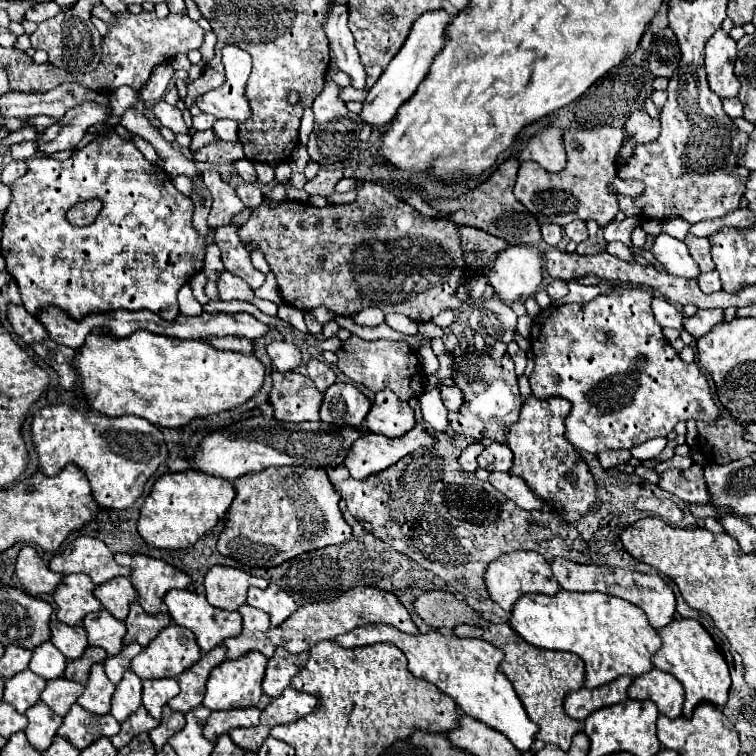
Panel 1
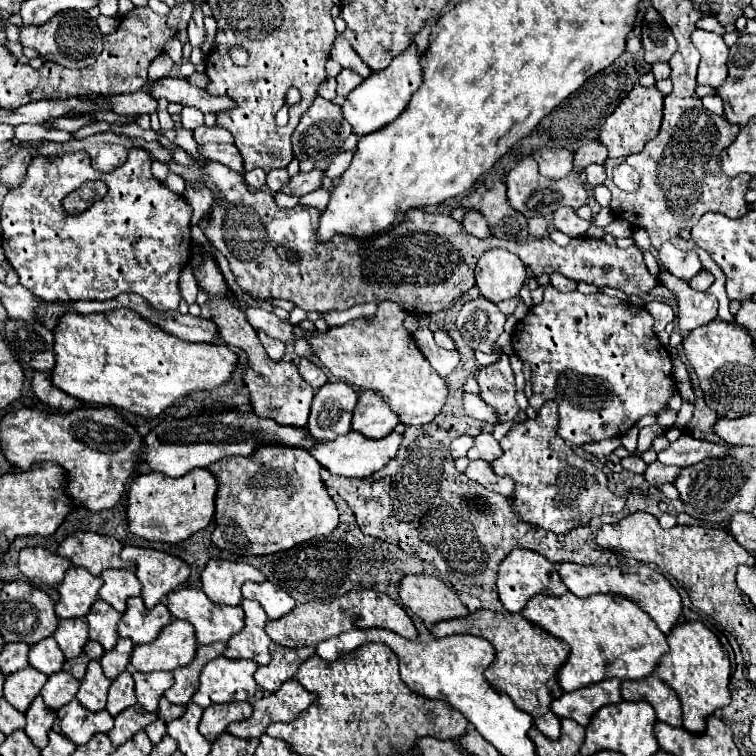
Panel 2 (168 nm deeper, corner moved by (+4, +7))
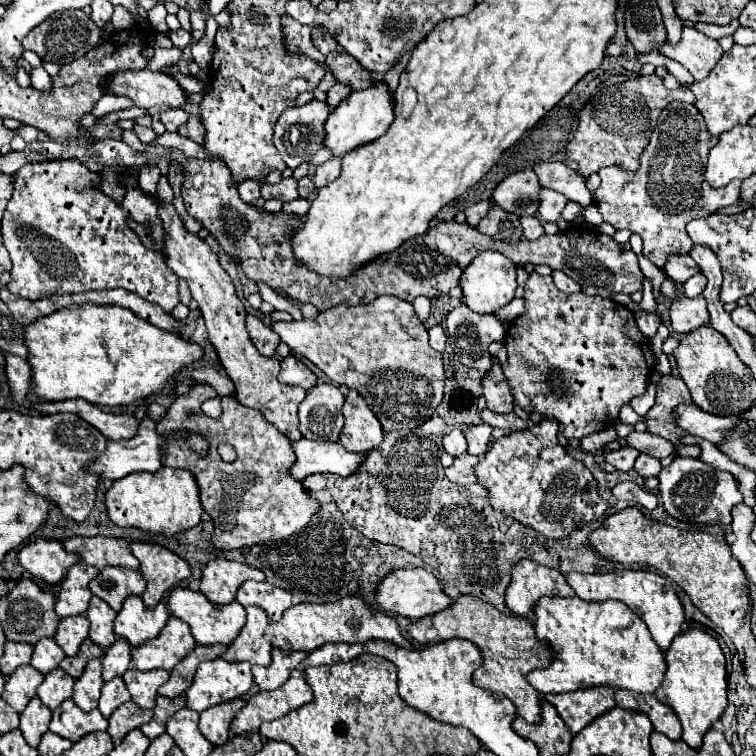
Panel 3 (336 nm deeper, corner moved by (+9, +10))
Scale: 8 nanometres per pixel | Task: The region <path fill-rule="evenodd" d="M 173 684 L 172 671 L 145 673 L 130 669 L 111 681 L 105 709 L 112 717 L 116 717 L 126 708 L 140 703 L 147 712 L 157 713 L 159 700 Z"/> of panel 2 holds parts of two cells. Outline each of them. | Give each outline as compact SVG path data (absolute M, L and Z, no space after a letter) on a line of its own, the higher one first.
M130 669L134 679L134 688L137 703L145 708L147 712L157 713L159 700L164 692L174 684L172 671L138 672Z
M131 671L123 672L117 679L111 681L110 689L107 692L106 711L112 717L116 717L126 710L137 704L136 693L134 688L134 679Z

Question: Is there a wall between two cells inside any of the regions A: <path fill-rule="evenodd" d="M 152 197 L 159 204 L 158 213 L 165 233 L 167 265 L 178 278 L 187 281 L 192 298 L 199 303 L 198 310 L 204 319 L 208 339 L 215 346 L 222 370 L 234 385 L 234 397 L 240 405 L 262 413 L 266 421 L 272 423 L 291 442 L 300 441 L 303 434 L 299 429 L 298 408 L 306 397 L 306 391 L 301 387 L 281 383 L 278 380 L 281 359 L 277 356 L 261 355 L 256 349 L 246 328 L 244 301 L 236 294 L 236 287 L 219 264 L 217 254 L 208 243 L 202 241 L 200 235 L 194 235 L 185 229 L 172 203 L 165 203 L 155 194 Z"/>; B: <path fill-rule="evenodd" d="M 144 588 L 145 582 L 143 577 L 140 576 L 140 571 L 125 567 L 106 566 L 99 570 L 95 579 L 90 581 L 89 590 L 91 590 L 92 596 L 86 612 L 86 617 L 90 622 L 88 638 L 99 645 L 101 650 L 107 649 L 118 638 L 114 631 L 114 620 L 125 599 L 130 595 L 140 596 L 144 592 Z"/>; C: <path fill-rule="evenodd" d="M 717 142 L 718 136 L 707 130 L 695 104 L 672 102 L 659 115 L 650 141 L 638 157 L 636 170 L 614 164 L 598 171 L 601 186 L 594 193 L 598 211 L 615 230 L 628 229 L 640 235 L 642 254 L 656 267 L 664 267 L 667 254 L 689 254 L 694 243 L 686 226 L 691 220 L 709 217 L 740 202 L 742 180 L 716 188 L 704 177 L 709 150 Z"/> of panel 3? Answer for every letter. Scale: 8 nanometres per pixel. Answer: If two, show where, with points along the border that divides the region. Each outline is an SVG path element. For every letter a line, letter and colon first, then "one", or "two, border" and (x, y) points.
A: one
B: two, border (92, 596), (95, 595), (102, 598), (116, 612)
C: one

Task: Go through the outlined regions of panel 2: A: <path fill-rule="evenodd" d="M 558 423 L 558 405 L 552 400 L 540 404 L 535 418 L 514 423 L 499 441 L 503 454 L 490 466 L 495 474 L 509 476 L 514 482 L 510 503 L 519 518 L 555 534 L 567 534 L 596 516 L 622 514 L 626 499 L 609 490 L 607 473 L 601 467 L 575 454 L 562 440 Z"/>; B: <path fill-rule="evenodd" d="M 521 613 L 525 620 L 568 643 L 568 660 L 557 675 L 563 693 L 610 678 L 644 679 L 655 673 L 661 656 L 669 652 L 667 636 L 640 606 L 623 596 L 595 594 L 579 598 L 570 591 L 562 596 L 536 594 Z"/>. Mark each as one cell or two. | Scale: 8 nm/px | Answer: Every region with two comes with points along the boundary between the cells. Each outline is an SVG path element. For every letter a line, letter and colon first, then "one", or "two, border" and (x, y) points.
A: one
B: one

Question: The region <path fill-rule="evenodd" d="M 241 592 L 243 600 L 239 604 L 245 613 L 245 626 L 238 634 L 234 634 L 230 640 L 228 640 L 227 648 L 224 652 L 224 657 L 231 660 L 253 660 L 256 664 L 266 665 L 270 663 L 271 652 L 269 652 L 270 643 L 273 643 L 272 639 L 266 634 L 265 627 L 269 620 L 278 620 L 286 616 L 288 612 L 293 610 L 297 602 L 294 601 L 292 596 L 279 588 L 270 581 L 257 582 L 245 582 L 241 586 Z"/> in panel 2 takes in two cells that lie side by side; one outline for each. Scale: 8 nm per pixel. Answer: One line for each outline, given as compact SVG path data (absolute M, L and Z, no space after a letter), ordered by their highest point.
M270 581L245 582L241 586L241 592L243 599L259 602L269 620L283 618L297 605L292 596L289 596L283 588L271 584Z
M243 599L239 605L245 613L245 626L228 640L223 656L231 660L246 659L266 665L270 663L269 646L273 643L265 631L266 623L269 622L268 615L259 602Z

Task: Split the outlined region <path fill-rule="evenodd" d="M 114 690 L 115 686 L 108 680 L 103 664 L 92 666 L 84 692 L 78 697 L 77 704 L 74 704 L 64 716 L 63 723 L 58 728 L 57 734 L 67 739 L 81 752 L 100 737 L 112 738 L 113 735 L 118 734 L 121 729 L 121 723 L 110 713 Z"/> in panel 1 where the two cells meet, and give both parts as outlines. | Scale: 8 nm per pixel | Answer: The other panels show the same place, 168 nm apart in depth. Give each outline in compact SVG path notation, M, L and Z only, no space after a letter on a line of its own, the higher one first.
M103 664L91 667L84 692L77 699L77 705L96 715L106 715L111 711L111 699L115 686L108 680Z
M74 704L64 716L57 734L82 752L100 737L112 738L120 729L121 723L111 713L104 716L96 715Z

